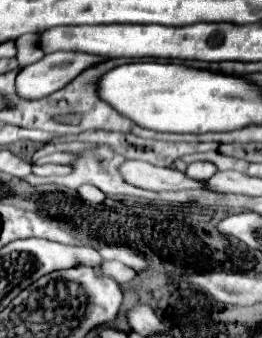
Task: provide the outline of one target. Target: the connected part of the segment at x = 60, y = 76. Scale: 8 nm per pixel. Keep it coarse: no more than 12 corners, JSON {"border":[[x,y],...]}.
{"border":[[54,51],[24,67],[16,91],[42,99],[104,55]]}

